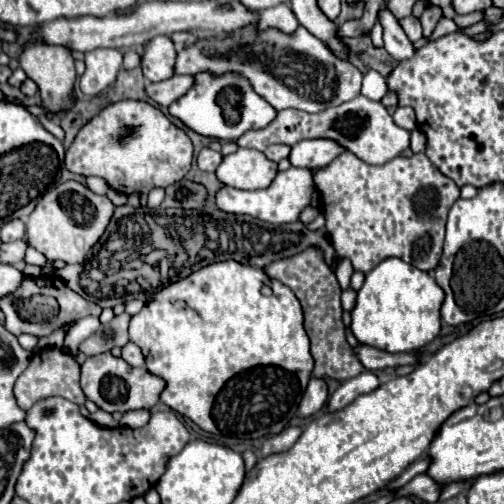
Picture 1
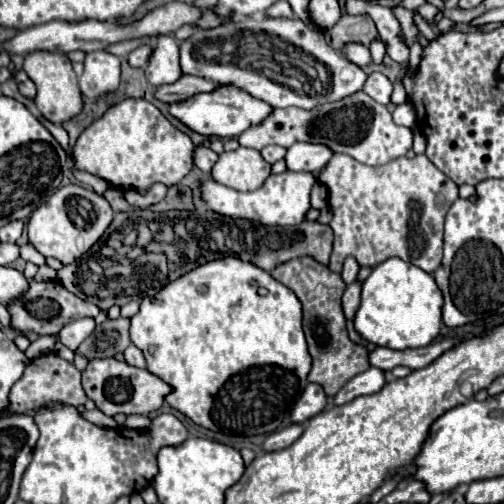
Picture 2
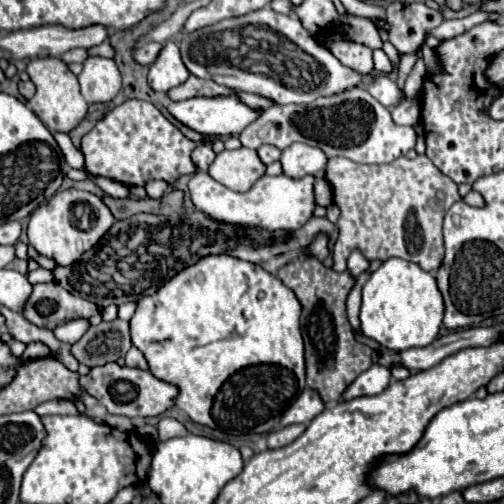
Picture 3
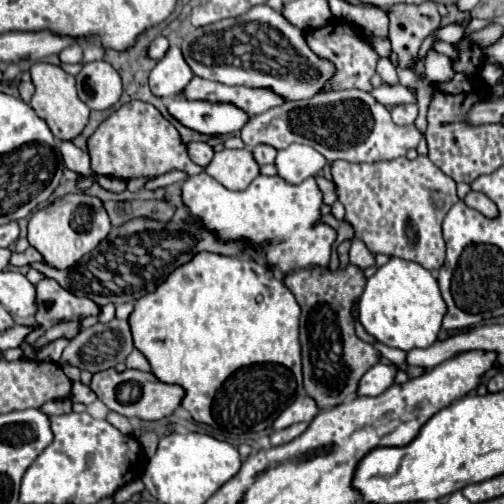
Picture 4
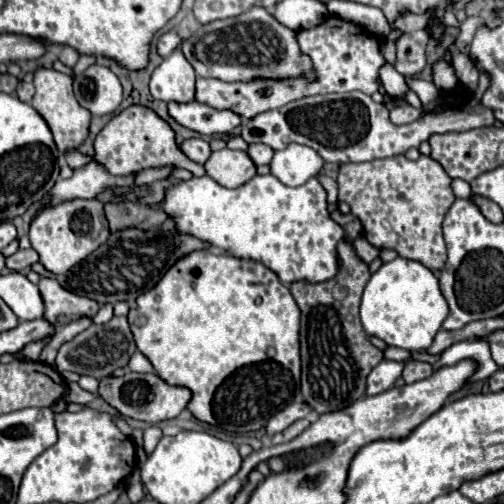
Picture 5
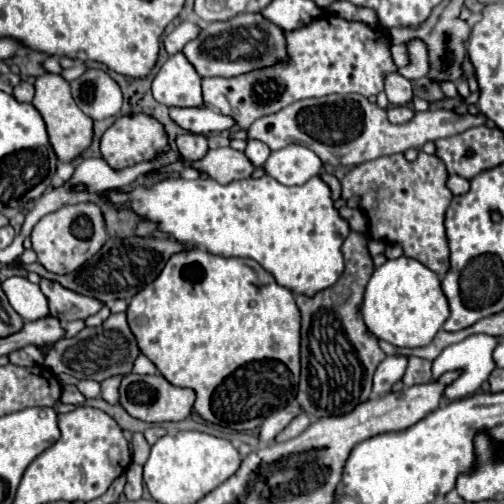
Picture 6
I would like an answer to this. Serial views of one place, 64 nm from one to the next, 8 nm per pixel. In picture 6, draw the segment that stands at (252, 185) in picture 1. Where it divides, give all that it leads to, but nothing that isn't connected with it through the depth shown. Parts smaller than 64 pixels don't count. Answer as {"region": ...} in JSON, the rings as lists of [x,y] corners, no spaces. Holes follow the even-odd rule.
{"region":[[[216,148],[208,150],[204,158],[186,162],[190,168],[196,168],[204,174],[208,174],[212,180],[220,184],[230,184],[232,180],[248,178],[254,170],[252,162],[246,158],[244,152],[238,152],[234,148]]]}

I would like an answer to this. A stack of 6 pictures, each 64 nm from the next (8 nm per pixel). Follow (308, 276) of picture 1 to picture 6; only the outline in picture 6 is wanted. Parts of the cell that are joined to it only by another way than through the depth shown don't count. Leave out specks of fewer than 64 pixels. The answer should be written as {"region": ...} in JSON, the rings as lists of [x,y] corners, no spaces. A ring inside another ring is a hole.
{"region":[[[352,232],[342,246],[346,270],[340,280],[314,298],[296,296],[302,314],[302,376],[296,400],[306,414],[316,418],[342,416],[370,400],[374,370],[386,358],[378,338],[366,328],[360,314],[364,288],[374,272],[368,240],[366,232]]]}

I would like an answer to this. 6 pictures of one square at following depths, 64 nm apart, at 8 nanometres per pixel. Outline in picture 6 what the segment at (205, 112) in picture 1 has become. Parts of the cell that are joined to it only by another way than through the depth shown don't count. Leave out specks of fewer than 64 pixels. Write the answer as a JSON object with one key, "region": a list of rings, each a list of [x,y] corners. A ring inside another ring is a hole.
{"region":[[[170,108],[170,118],[184,130],[194,134],[210,134],[210,132],[222,132],[230,130],[232,118],[224,116],[220,112],[214,112],[212,108]]]}

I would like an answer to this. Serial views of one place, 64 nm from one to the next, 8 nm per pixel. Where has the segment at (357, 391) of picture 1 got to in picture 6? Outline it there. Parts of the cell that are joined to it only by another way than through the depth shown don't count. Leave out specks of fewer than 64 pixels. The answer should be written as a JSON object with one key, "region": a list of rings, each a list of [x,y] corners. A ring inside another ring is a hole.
{"region":[[[386,356],[382,360],[382,364],[376,368],[376,374],[374,374],[374,392],[376,394],[390,392],[392,384],[402,380],[406,364],[408,364],[406,356]]]}

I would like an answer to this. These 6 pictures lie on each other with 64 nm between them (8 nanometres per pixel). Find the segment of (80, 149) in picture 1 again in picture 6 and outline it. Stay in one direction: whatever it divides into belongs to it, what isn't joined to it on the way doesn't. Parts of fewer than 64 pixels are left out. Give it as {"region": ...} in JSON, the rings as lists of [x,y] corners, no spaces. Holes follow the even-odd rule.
{"region":[[[134,114],[134,116],[122,116],[114,122],[114,126],[110,126],[102,140],[100,140],[100,152],[104,156],[104,160],[112,166],[112,168],[126,168],[126,166],[134,166],[142,160],[154,158],[160,150],[168,150],[168,140],[166,140],[166,132],[162,128],[160,122],[156,122],[150,116],[144,114]]]}

